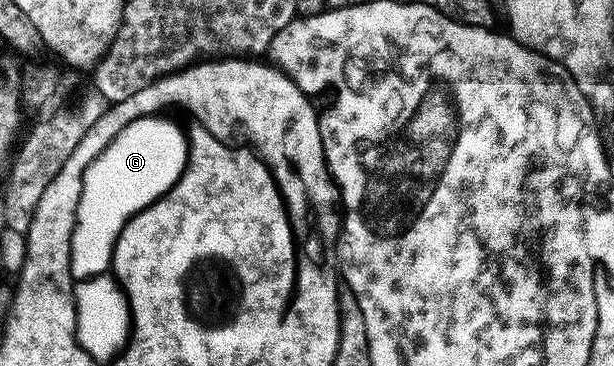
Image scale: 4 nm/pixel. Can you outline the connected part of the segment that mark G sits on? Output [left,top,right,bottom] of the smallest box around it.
[70,122,184,279]

